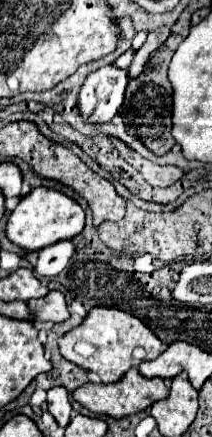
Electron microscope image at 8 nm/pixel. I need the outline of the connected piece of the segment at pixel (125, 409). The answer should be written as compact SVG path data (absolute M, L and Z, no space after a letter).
M131 369L119 383L109 383L109 385L87 383L87 385L79 387L73 393L73 399L95 415L107 415L113 419L123 419L123 417L129 417L133 413L145 411L147 407L151 407L151 403L155 403L159 399L167 399L167 395L169 395L169 389L165 387L163 379L147 379L147 377L139 375L137 369Z

